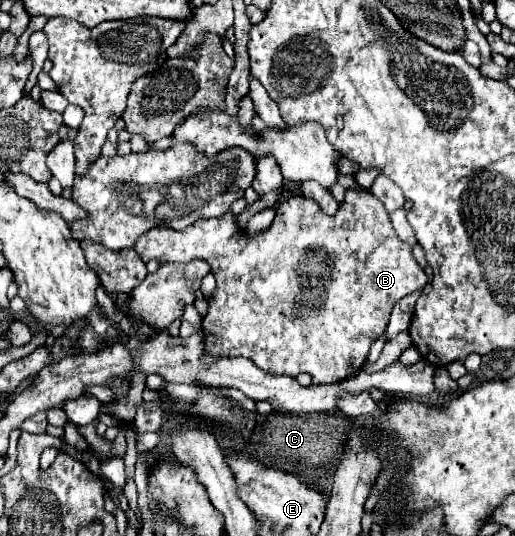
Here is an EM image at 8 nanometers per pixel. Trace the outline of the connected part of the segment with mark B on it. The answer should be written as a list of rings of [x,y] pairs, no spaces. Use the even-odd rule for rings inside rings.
[[[354,186],[346,190],[346,198],[340,204],[338,212],[334,216],[326,216],[320,206],[306,196],[292,196],[284,202],[280,202],[276,206],[276,218],[272,222],[272,226],[264,232],[260,232],[258,236],[248,236],[246,232],[242,232],[236,226],[236,216],[232,212],[228,212],[226,216],[220,216],[218,220],[198,220],[192,226],[188,226],[186,230],[174,230],[174,228],[152,228],[150,232],[146,232],[142,236],[142,240],[138,240],[138,244],[134,246],[134,250],[138,252],[138,256],[148,262],[152,258],[162,260],[162,262],[178,262],[188,263],[195,259],[206,260],[212,266],[212,272],[216,276],[216,288],[212,292],[212,298],[208,300],[208,314],[202,320],[202,334],[204,334],[204,360],[206,364],[214,364],[220,358],[232,358],[232,356],[244,356],[248,360],[252,360],[258,368],[266,370],[266,372],[274,372],[274,374],[286,374],[286,376],[298,376],[300,372],[308,372],[312,376],[312,384],[332,384],[334,380],[344,380],[346,376],[354,376],[354,372],[358,372],[362,368],[362,364],[366,362],[368,350],[372,346],[372,342],[376,338],[380,338],[386,330],[386,324],[390,320],[390,312],[394,308],[394,304],[404,298],[406,294],[412,294],[416,290],[422,290],[428,284],[428,276],[424,272],[424,268],[414,260],[412,256],[412,246],[402,242],[390,222],[390,216],[386,212],[384,206],[380,206],[380,200],[374,198],[374,194],[368,188],[362,186]],[[304,290],[322,290],[324,292],[324,300],[320,302],[320,308],[310,308],[310,312],[306,312],[306,306],[302,306],[302,292]]]

